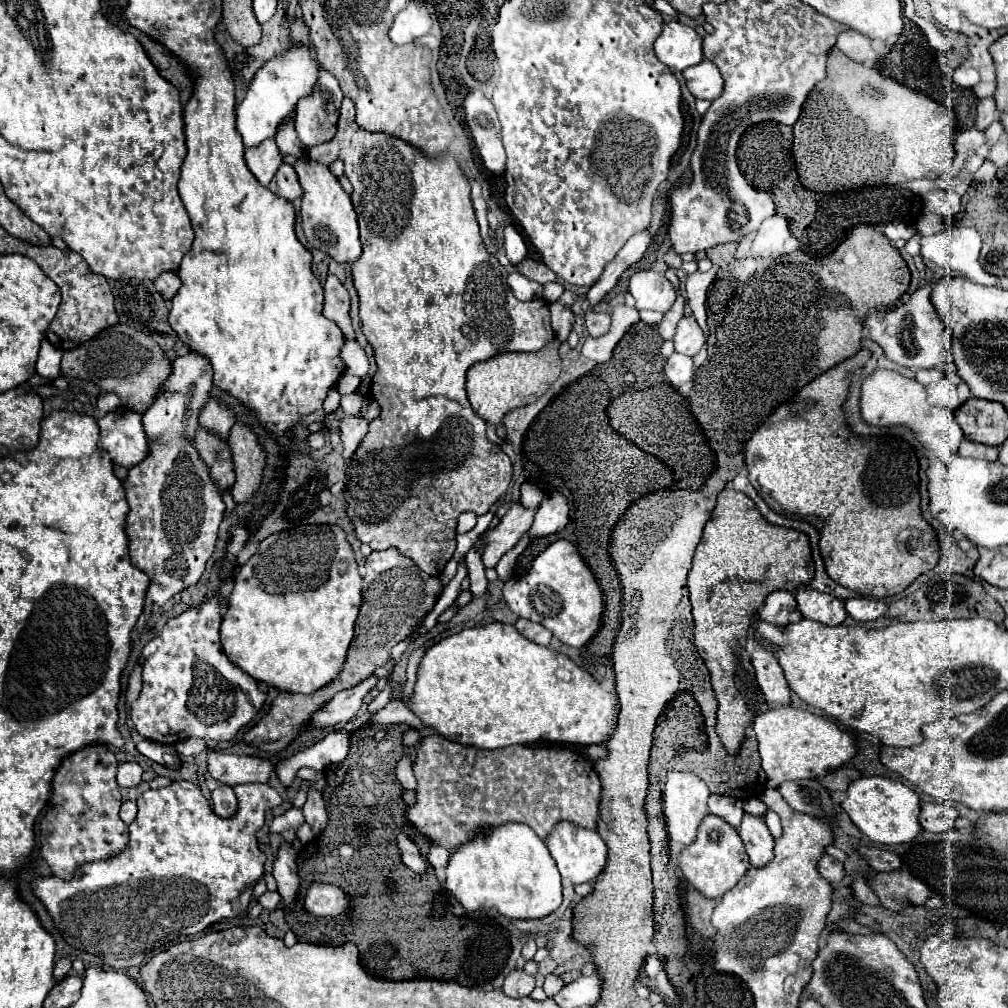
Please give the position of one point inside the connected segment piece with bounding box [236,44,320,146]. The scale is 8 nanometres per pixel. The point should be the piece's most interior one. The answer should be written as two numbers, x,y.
272,96

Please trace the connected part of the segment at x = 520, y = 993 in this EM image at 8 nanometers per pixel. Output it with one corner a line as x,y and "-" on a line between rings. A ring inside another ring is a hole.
514,970
506,976
502,992
510,998
524,998
530,996
530,992
534,990
534,976
526,974
524,970

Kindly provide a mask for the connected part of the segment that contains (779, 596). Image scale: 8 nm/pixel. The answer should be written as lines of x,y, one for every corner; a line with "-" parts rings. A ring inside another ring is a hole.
786,590
772,592
758,614
758,622
768,622
774,626
788,626
798,620
802,620
802,614
794,608
794,596

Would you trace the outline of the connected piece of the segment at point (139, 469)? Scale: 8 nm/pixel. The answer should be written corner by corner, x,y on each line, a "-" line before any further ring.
190,350
180,356
172,364
172,376
162,386
158,400
150,410
144,412
146,434
150,436
150,456
128,470
128,478
122,482
128,498
130,512
126,516
126,536
130,548
130,560
136,568
148,574
150,588
148,598
154,604
166,604
174,598
174,594
186,590
196,584
204,572
206,560
214,552
214,542
218,538
218,526
224,516
224,502
208,478
208,468
202,464
198,452
194,452
190,438
194,436
194,428
198,426
198,412
206,404
208,394
212,390
212,366
206,356

